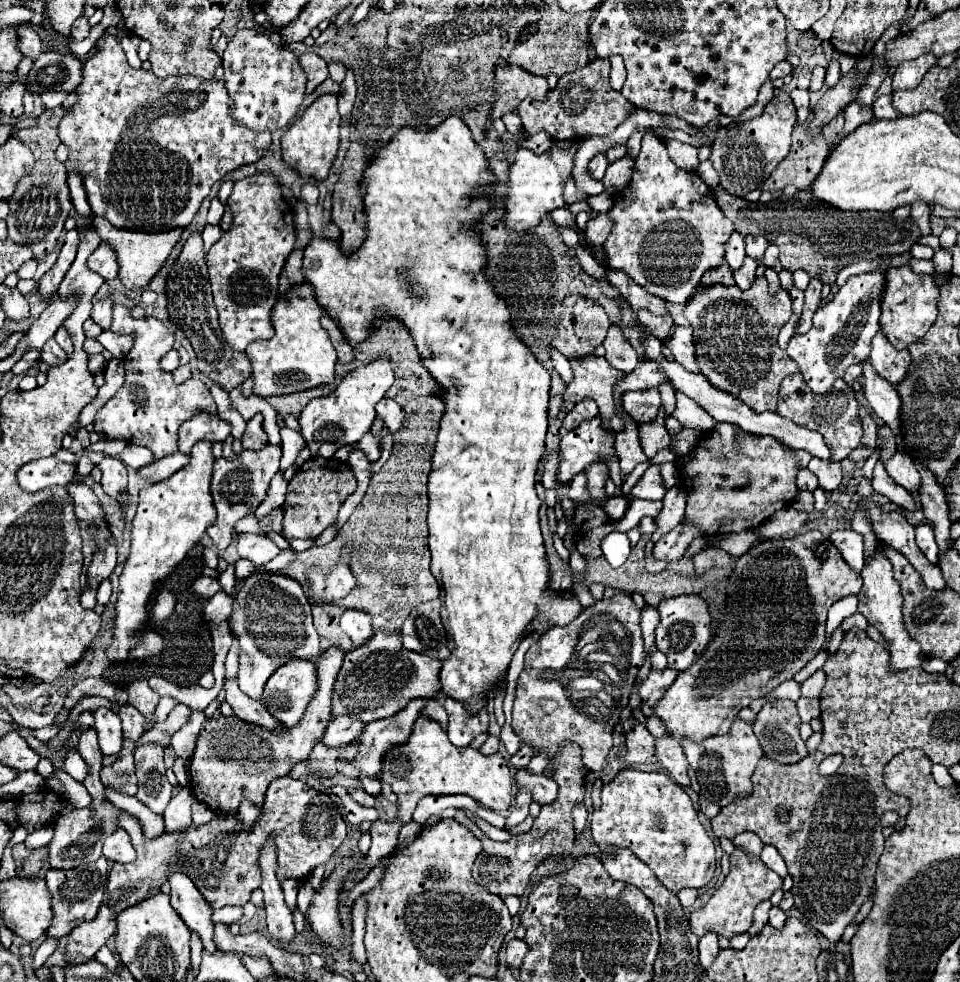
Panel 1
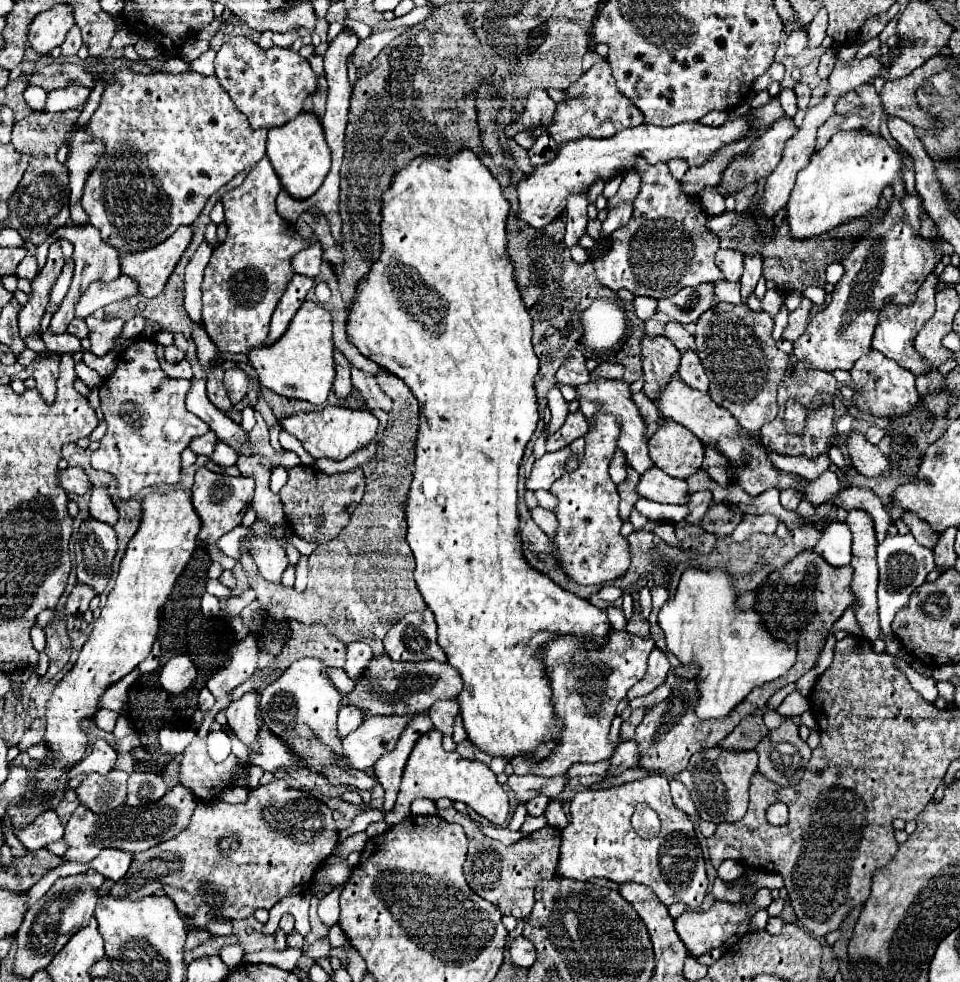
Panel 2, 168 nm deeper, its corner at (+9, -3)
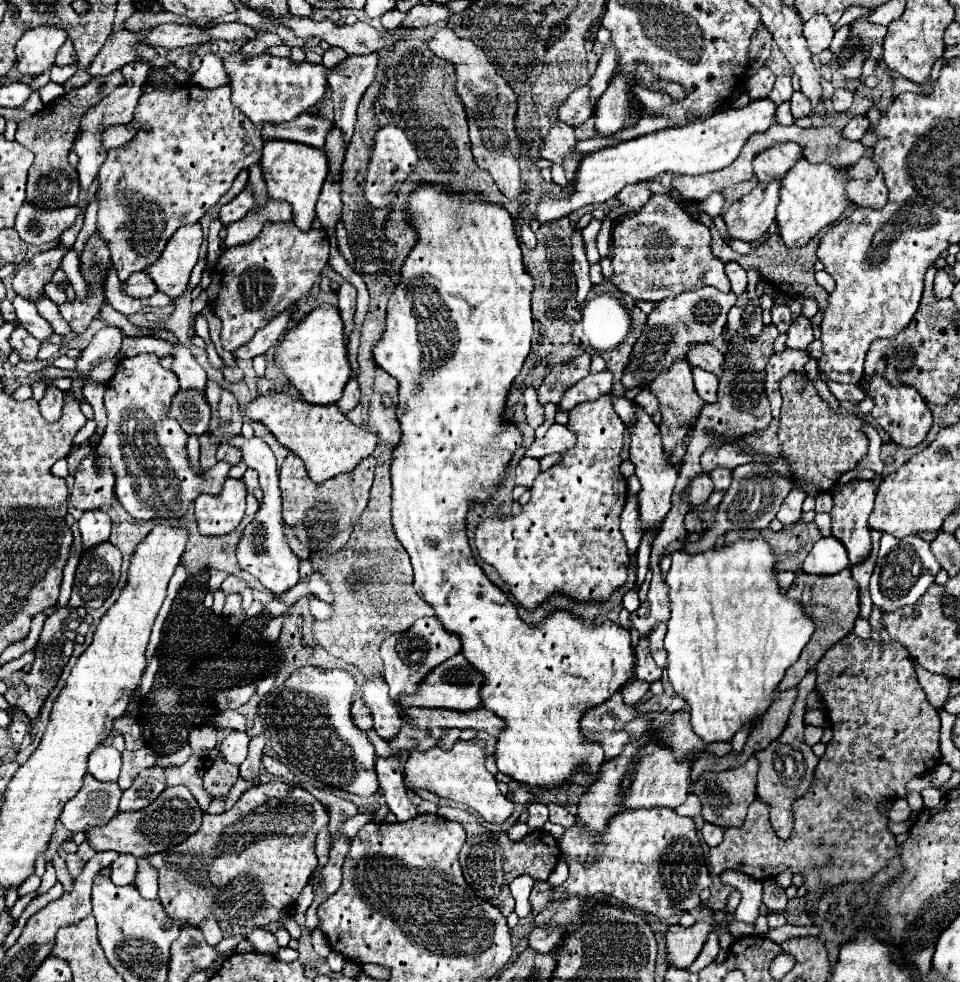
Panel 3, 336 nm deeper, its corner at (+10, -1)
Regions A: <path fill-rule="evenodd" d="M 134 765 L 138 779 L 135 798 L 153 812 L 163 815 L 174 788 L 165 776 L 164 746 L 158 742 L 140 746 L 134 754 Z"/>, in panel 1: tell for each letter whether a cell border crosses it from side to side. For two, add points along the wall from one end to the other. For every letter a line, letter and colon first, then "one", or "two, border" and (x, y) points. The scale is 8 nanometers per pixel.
A: one

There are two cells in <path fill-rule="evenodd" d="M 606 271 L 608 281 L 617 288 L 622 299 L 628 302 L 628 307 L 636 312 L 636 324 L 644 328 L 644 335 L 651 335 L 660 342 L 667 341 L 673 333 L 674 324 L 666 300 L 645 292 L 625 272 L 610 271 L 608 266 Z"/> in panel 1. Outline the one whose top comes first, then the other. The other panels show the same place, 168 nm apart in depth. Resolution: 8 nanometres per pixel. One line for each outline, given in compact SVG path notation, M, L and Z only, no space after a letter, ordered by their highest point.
M608 266L606 267L606 271L608 281L617 288L622 299L628 302L628 307L632 308L632 311L636 313L639 311L649 311L654 316L670 318L666 300L645 292L625 272L610 271Z
M639 311L636 313L636 324L644 328L646 337L652 336L660 342L667 341L673 333L674 324L672 319L661 316L654 316L649 311Z

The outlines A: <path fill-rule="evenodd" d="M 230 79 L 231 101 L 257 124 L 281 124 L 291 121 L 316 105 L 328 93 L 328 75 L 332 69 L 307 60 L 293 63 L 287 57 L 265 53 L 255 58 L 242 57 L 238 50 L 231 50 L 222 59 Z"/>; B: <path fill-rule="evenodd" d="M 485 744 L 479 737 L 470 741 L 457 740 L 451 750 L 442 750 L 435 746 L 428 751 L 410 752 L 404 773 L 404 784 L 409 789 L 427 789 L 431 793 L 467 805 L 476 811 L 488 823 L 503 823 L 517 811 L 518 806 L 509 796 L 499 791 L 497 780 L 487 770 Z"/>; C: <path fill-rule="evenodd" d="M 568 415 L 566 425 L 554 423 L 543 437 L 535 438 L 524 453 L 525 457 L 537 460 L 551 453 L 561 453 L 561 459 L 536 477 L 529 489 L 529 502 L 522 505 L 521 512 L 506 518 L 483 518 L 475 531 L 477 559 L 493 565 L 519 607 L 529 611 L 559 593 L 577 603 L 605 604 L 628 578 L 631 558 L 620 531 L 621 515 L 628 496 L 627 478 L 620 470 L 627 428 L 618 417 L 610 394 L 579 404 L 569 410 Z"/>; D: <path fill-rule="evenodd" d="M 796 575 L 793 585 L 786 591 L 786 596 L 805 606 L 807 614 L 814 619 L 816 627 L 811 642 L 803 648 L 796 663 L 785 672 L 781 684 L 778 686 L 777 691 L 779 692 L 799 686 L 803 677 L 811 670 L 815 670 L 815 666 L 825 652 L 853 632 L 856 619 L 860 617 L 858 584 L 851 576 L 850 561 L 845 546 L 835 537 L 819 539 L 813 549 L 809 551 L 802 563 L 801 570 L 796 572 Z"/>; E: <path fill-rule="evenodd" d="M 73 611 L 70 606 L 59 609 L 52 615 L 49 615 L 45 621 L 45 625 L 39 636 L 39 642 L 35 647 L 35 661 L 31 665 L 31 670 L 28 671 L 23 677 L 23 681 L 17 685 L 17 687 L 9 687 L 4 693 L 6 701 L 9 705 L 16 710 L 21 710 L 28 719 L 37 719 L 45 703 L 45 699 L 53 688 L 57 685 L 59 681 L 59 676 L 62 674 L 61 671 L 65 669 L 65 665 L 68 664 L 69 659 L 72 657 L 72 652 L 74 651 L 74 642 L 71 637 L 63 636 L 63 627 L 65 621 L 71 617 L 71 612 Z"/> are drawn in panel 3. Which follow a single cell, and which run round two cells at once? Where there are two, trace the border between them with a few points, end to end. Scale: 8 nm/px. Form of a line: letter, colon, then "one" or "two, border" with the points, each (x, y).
A: one
B: one
C: two, border (566, 424), (576, 437), (576, 440), (571, 448), (561, 454)
D: two, border (849, 568), (845, 567), (834, 574), (811, 574), (801, 570)
E: one

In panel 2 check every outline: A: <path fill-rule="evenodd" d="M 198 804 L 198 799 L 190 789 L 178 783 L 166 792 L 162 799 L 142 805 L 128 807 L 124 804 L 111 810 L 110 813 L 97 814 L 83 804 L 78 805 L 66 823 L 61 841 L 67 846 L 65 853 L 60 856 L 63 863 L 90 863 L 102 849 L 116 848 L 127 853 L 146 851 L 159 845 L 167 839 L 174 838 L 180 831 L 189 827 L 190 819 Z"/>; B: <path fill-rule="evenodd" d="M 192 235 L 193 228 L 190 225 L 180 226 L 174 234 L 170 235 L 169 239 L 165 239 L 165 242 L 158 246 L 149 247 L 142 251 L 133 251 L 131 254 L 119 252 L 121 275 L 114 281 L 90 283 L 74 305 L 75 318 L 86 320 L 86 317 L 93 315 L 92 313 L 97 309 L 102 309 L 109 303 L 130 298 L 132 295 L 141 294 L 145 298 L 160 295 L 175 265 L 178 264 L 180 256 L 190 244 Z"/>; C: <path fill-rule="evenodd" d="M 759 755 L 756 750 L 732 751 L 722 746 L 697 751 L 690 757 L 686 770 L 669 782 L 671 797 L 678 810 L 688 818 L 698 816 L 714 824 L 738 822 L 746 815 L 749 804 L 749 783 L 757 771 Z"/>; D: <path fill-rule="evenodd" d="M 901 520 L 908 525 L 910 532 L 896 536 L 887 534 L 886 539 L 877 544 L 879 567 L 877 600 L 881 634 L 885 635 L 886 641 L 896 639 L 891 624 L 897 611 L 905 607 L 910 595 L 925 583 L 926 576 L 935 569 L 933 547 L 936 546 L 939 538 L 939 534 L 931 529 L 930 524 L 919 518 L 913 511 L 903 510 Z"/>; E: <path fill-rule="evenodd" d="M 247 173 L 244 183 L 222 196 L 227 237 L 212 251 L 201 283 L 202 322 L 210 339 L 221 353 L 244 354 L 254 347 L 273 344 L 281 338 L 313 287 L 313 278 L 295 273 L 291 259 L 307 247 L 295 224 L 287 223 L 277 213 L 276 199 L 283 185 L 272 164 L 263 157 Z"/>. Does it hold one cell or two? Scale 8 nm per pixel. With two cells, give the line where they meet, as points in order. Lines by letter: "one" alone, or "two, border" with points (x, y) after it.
A: one
B: two, border (121, 274), (125, 274), (133, 280), (139, 293)
C: two, border (675, 780), (678, 779), (683, 784), (697, 813)
D: two, border (909, 533), (922, 545), (932, 549)
E: two, border (295, 273), (286, 283), (281, 297), (272, 311), (265, 339), (266, 343)

